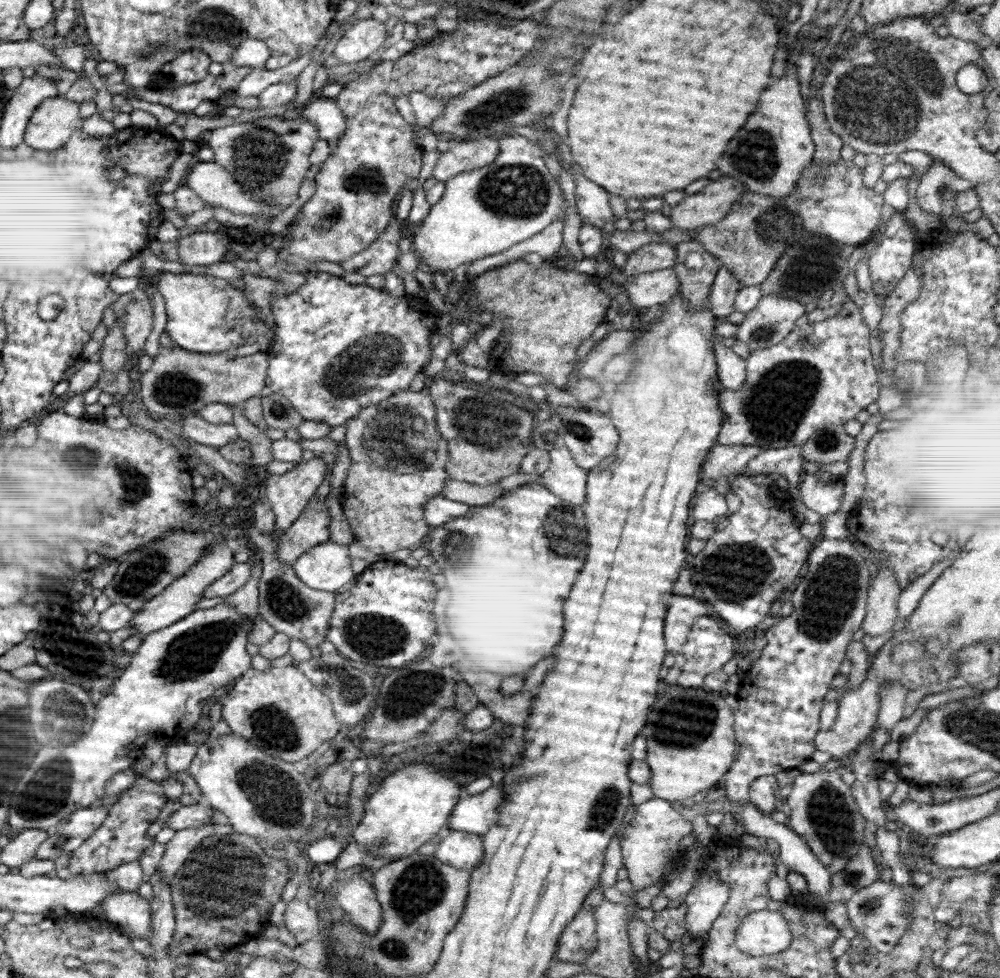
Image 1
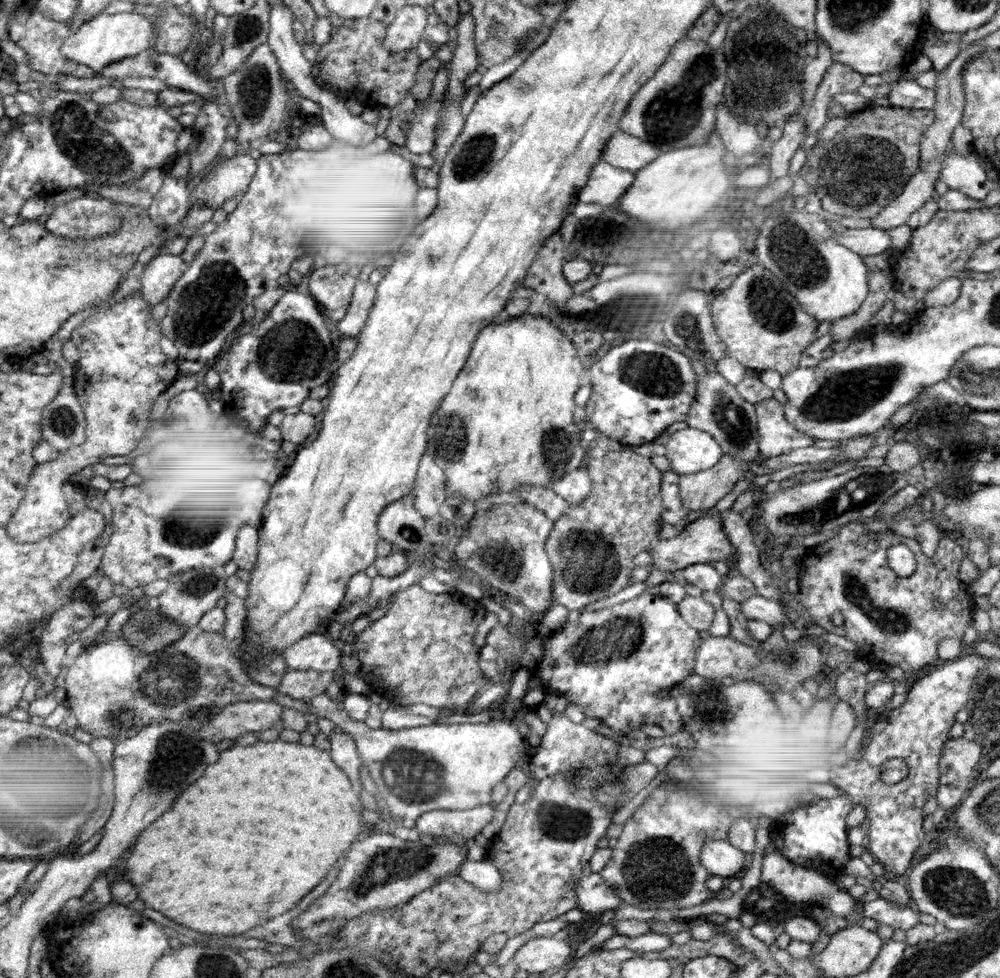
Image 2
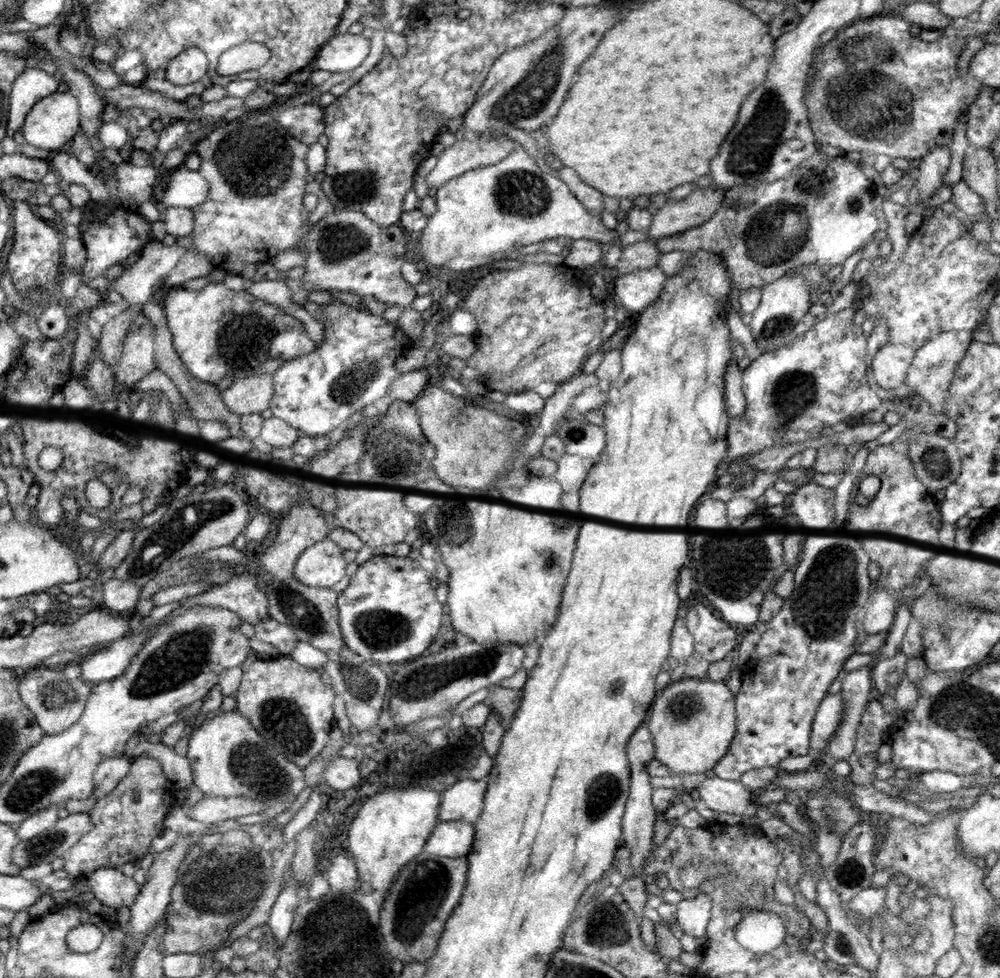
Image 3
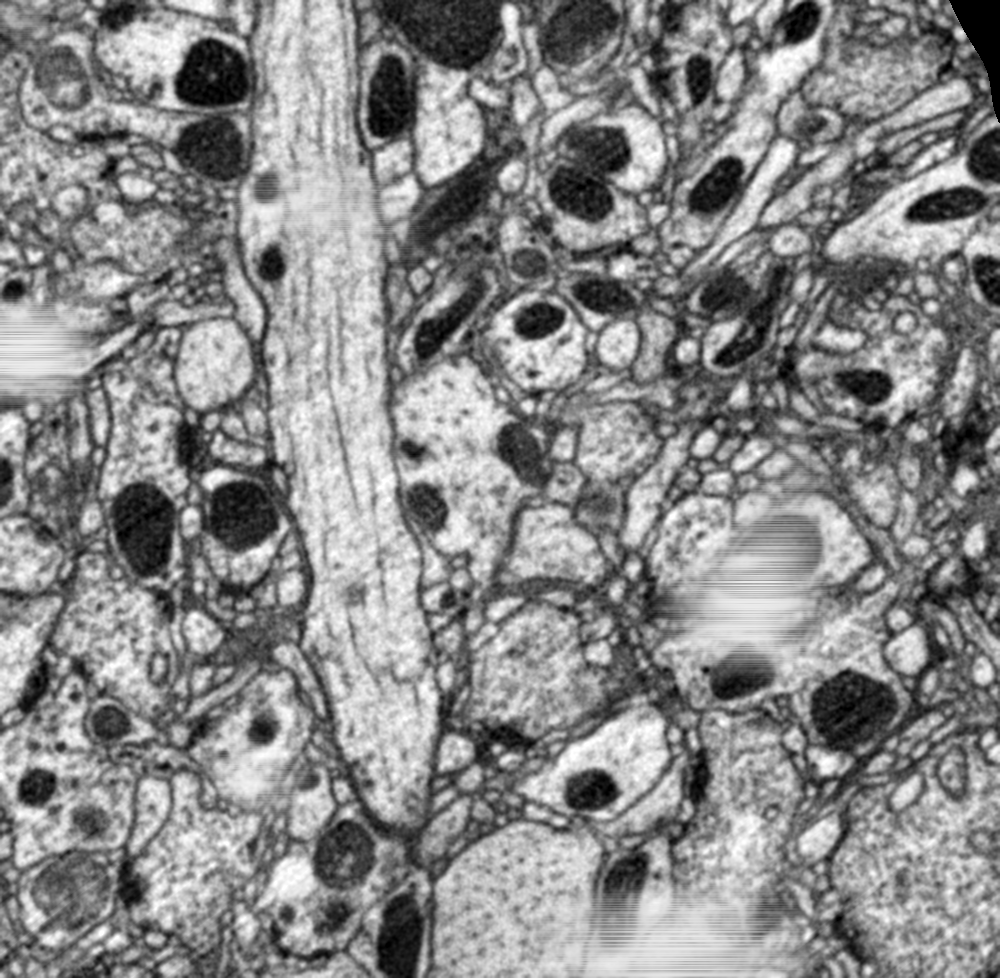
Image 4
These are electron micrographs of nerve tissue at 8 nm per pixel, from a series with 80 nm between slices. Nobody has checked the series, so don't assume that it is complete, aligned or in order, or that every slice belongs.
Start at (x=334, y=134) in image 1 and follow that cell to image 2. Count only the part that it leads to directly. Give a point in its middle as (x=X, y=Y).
(x=593, y=896)

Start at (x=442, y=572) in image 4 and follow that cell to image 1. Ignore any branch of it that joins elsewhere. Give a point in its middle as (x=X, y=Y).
(x=566, y=481)

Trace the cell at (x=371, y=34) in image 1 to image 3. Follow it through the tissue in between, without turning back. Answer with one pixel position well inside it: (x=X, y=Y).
(x=344, y=53)

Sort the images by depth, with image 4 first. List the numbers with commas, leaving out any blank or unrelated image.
4, 3, 2, 1

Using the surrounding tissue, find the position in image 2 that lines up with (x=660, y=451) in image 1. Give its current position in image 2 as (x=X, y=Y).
(x=336, y=489)

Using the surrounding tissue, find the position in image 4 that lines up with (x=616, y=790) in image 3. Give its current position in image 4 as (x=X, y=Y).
(x=257, y=271)

